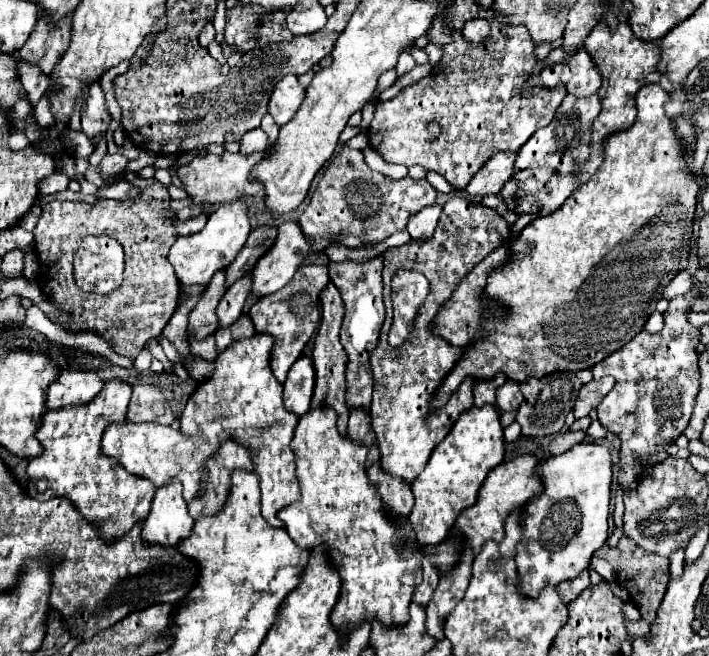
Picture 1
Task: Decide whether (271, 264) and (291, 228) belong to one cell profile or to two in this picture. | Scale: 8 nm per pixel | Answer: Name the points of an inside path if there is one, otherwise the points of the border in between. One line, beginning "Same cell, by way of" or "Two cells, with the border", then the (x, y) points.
Same cell, by way of (279, 265), (283, 251)

